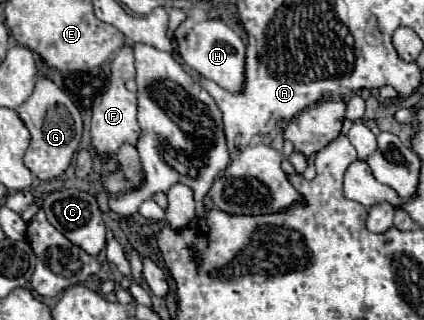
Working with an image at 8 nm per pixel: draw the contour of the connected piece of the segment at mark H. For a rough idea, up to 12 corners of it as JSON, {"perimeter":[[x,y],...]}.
{"perimeter":[[186,19],[180,57],[230,93],[244,89],[246,45],[222,21]]}

